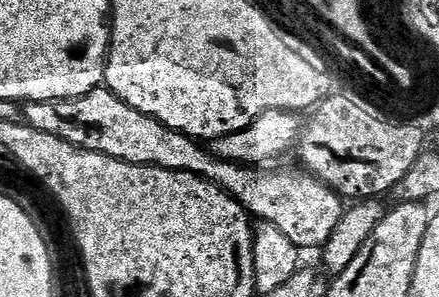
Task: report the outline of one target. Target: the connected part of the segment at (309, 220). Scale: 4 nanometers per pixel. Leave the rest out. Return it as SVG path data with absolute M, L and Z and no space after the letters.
M104 86L74 100L31 102L24 105L23 120L35 130L55 134L55 138L63 138L63 142L71 142L83 150L95 150L132 164L190 172L212 180L242 204L250 217L279 226L279 230L295 242L298 250L317 250L325 245L343 211L342 197L310 172L265 172L269 170L218 160L209 153L208 147L202 146L193 137L171 130L163 122L135 110L135 106L127 106L123 98Z

